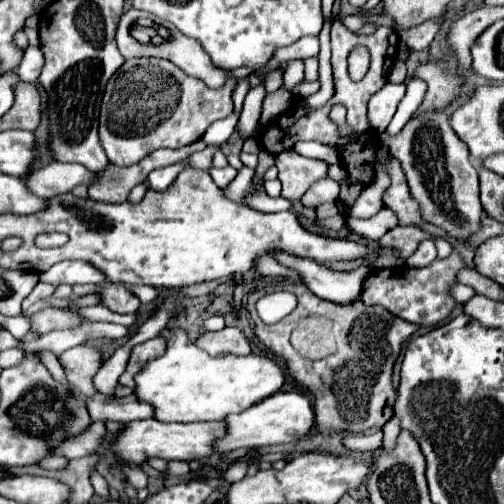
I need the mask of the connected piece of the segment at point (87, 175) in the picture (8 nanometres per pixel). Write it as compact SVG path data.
M51 162L39 170L33 170L27 176L27 186L31 186L31 190L35 190L35 194L39 194L41 198L67 194L79 184L91 186L95 182L97 182L95 172L87 170L81 164L63 164L63 162Z

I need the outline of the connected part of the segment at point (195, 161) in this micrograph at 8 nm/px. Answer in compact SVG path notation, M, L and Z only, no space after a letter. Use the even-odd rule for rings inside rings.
M207 146L203 152L195 152L191 154L185 164L191 166L191 168L199 168L199 170L209 170L211 168L211 162L213 162L213 154L215 154L217 146Z

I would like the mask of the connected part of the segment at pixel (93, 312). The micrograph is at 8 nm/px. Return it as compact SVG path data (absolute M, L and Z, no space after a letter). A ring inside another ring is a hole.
M89 306L89 308L79 308L75 310L75 314L83 320L91 320L91 322L115 322L115 324L123 324L123 326L131 326L137 322L137 314L127 314L127 316L121 316L121 314L115 314L111 310L107 310L105 306Z

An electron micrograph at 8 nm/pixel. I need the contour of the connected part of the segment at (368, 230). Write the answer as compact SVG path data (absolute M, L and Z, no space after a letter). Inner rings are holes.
M385 206L379 214L375 214L375 216L371 216L371 218L353 218L353 216L349 216L349 214L343 214L343 220L345 220L345 224L347 224L353 232L357 232L357 234L369 238L369 240L379 240L379 238L381 238L383 234L387 234L391 228L399 226L397 214L395 214L391 208L387 208L387 206Z

